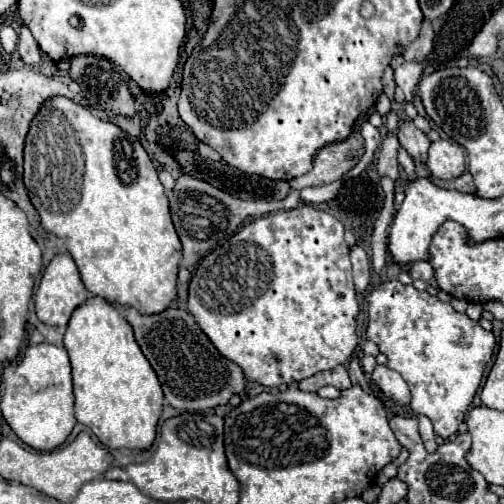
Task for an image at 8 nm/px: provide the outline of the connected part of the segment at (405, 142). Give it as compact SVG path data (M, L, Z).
M404 122L404 124L402 124L402 128L398 130L398 140L400 140L400 146L402 146L414 160L426 162L430 140L428 140L428 136L426 136L422 130L418 130L412 122Z

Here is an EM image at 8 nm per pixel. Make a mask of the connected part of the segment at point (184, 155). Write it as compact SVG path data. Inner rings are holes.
M174 150L172 156L180 164L184 174L198 178L198 180L204 180L204 182L212 184L214 188L220 188L220 190L236 196L236 198L242 198L242 200L284 200L288 190L290 190L290 184L286 180L268 180L268 178L262 178L256 174L244 174L244 172L240 172L228 164L216 164L214 160L202 158L198 152Z

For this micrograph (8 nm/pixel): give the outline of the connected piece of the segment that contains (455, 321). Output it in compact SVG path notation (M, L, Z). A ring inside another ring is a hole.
M388 280L368 298L368 340L376 342L380 352L386 354L388 366L396 370L408 384L412 402L410 408L416 414L424 414L432 420L434 432L442 438L452 436L458 430L458 424L464 420L474 394L482 382L486 364L492 360L496 338L492 332L484 330L478 322L470 320L466 314L456 312L450 304L440 302L428 292L416 290L412 284L404 286L400 280Z

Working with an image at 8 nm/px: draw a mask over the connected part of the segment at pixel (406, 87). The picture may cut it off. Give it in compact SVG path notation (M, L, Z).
M404 62L402 66L394 68L396 86L400 86L406 94L406 98L410 98L410 100L414 96L414 88L418 86L420 74L422 74L422 64L418 64L418 62Z

